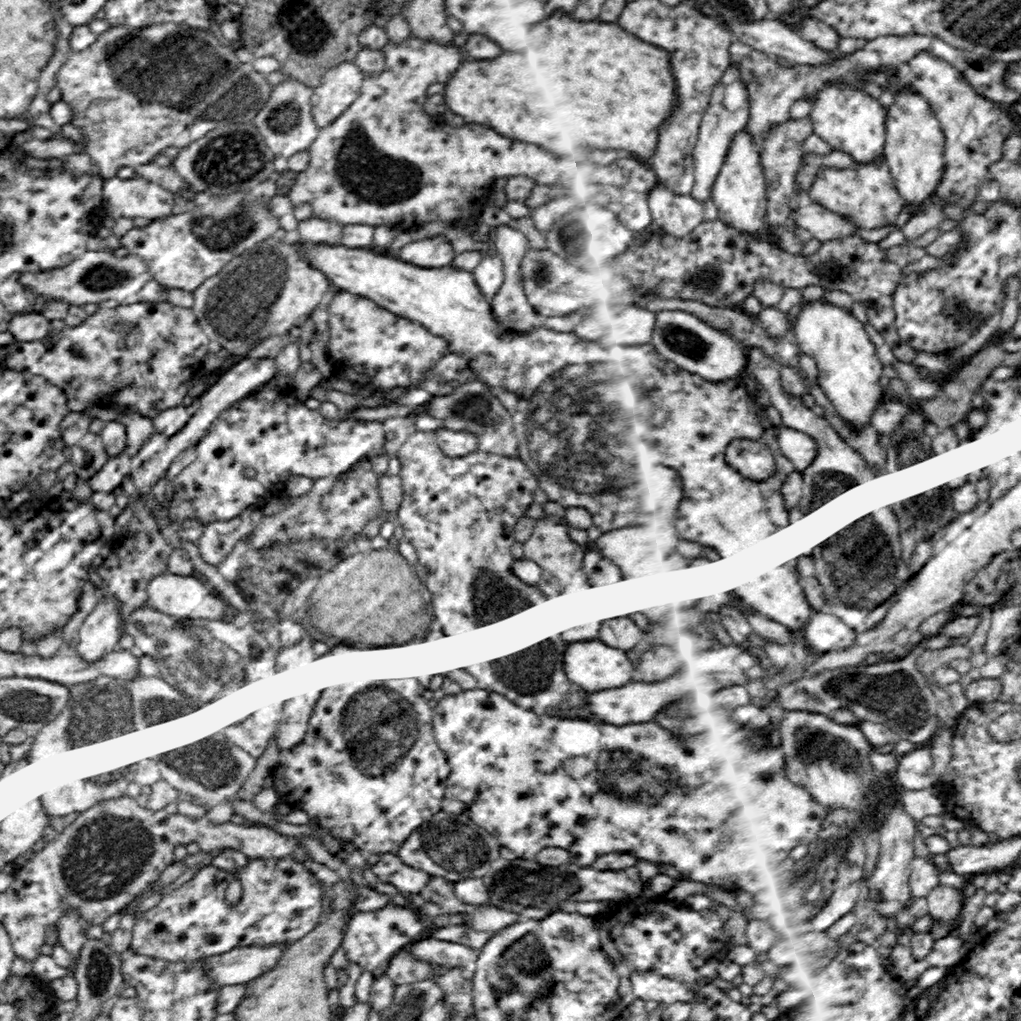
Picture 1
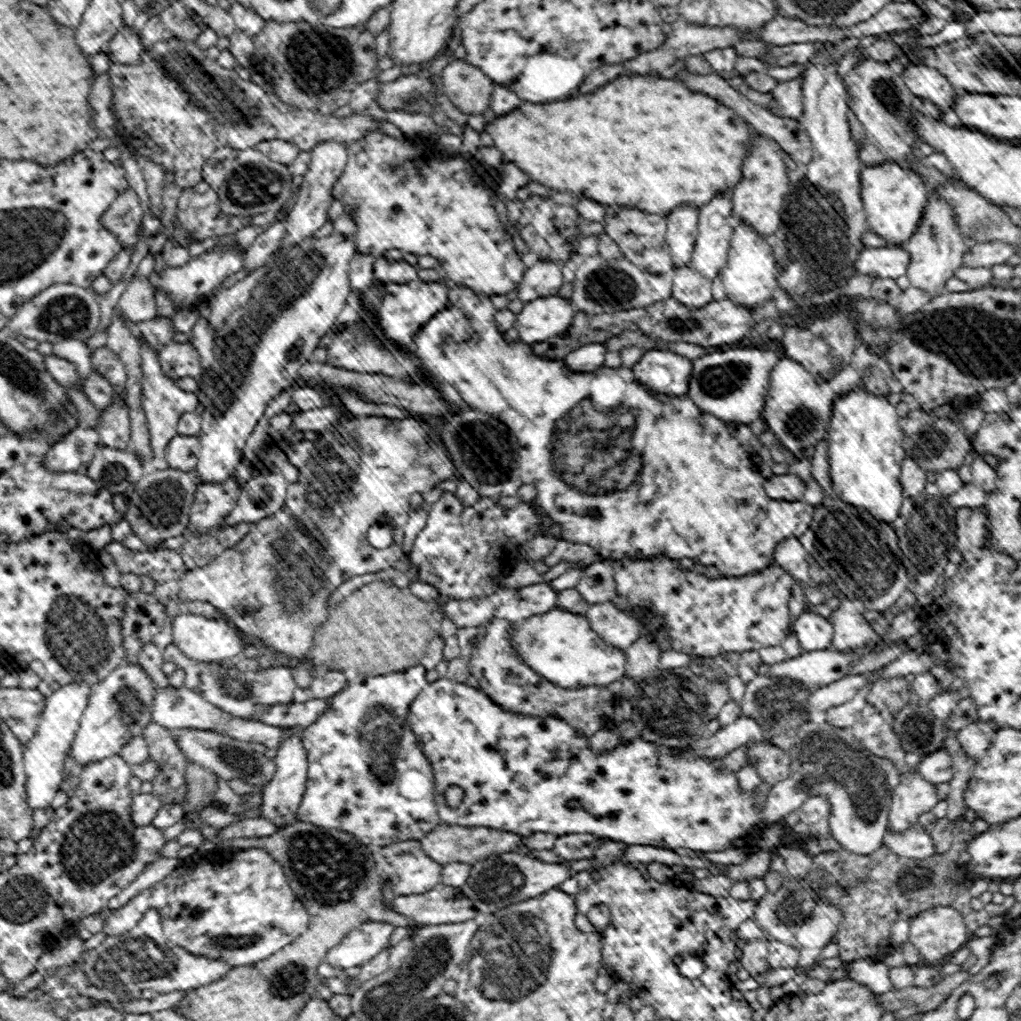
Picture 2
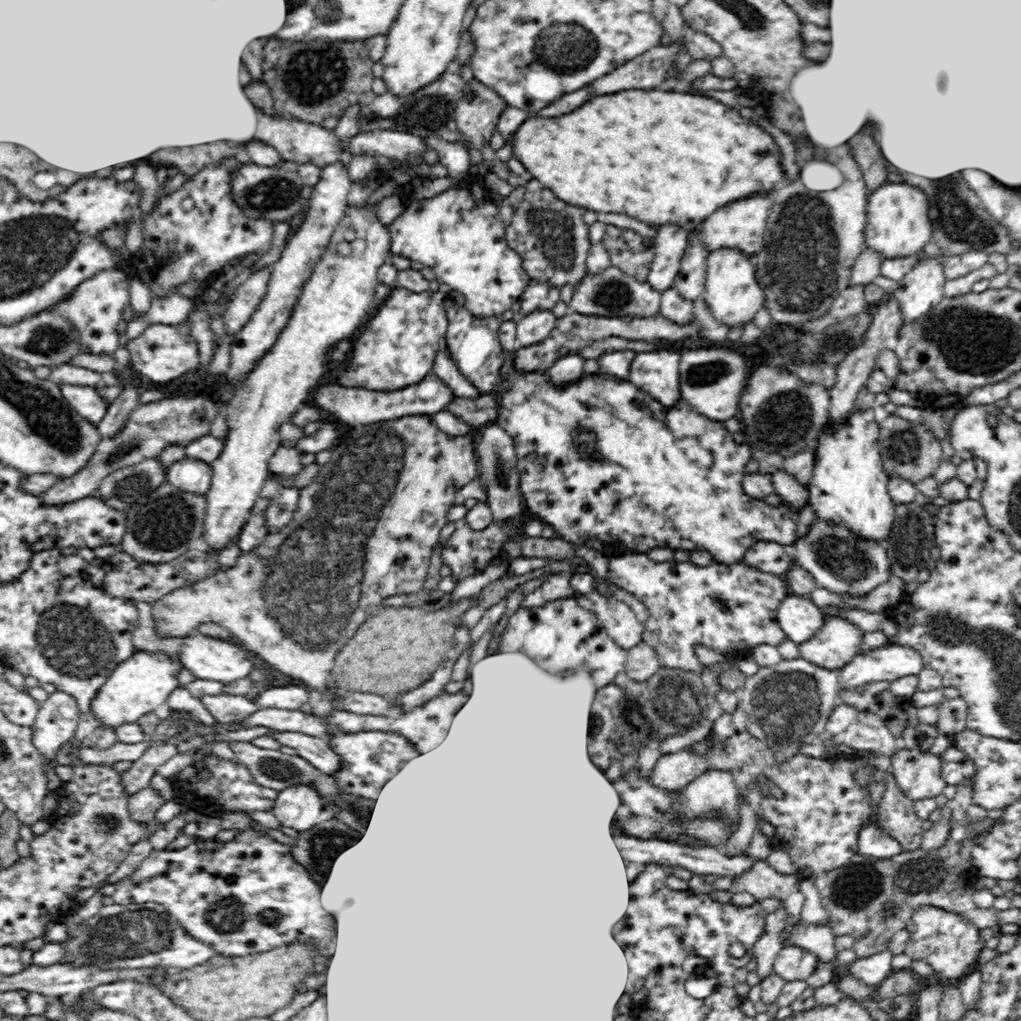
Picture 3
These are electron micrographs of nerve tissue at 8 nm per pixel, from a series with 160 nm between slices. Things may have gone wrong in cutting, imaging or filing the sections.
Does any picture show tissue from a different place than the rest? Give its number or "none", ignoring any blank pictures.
none

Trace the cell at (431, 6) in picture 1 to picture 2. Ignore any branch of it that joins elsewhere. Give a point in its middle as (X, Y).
(471, 91)

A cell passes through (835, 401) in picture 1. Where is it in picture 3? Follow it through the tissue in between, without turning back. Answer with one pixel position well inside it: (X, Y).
(850, 488)

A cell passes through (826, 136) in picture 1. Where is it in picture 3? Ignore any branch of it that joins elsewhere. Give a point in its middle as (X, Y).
(898, 223)

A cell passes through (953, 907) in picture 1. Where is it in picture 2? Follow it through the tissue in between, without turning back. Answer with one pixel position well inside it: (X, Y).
(939, 933)

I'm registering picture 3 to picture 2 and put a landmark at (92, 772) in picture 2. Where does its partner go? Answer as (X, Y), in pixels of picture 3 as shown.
(93, 753)

